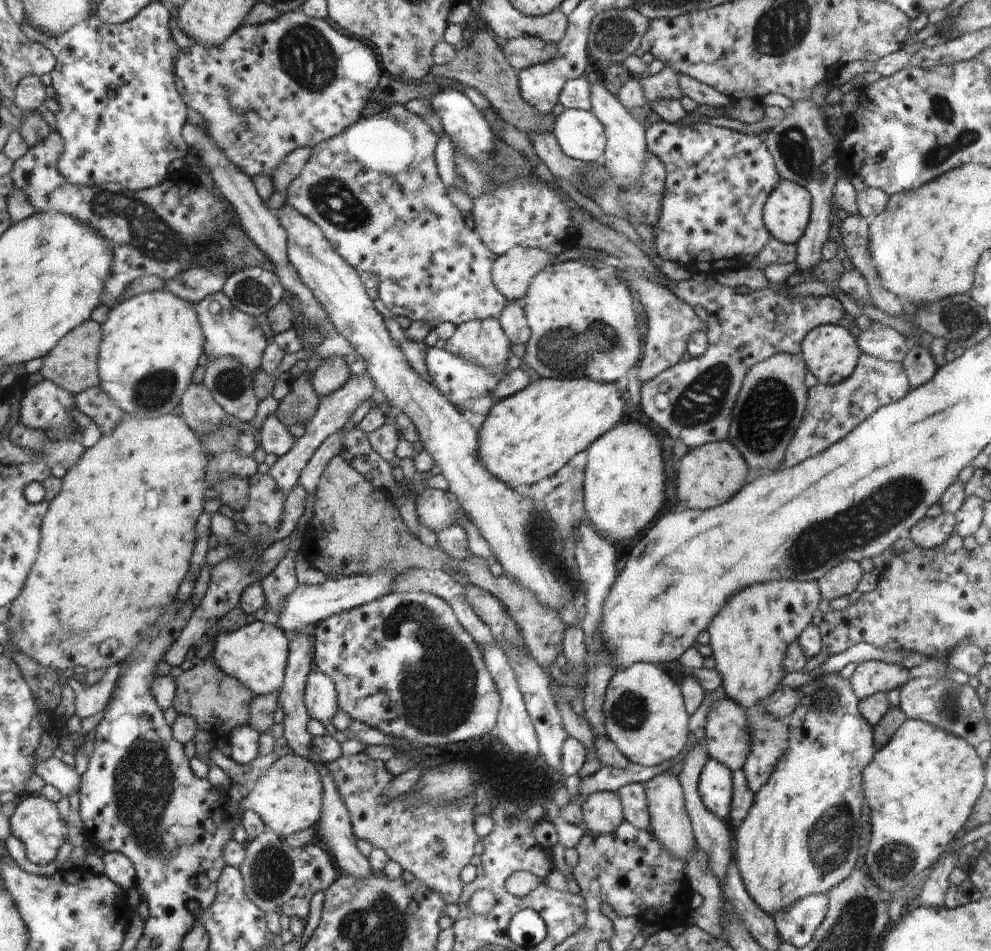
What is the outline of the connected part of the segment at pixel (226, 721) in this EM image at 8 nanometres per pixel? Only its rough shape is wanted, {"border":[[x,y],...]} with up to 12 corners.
{"border":[[211,655],[175,678],[178,715],[215,742],[250,724],[254,693]]}

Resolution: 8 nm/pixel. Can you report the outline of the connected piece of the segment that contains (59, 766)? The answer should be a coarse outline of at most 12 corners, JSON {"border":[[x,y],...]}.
{"border":[[54,756],[38,759],[35,772],[47,785],[68,796],[81,776]]}

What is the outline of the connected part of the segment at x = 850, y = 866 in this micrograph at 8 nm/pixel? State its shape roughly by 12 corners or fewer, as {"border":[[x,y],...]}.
{"border":[[840,673],[812,679],[736,836],[773,917],[863,853],[873,728]]}

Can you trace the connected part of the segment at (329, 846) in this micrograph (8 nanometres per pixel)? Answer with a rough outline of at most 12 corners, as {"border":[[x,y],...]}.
{"border":[[326,765],[318,842],[357,879],[375,876]]}

